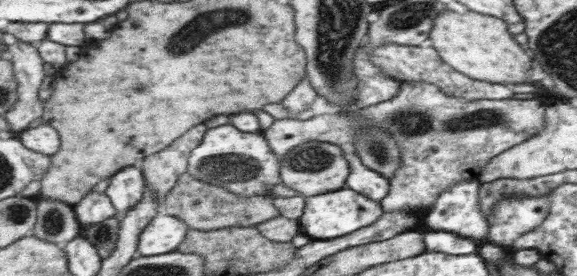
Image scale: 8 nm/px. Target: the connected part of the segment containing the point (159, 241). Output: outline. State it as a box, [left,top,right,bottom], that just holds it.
[139,215,192,256]

